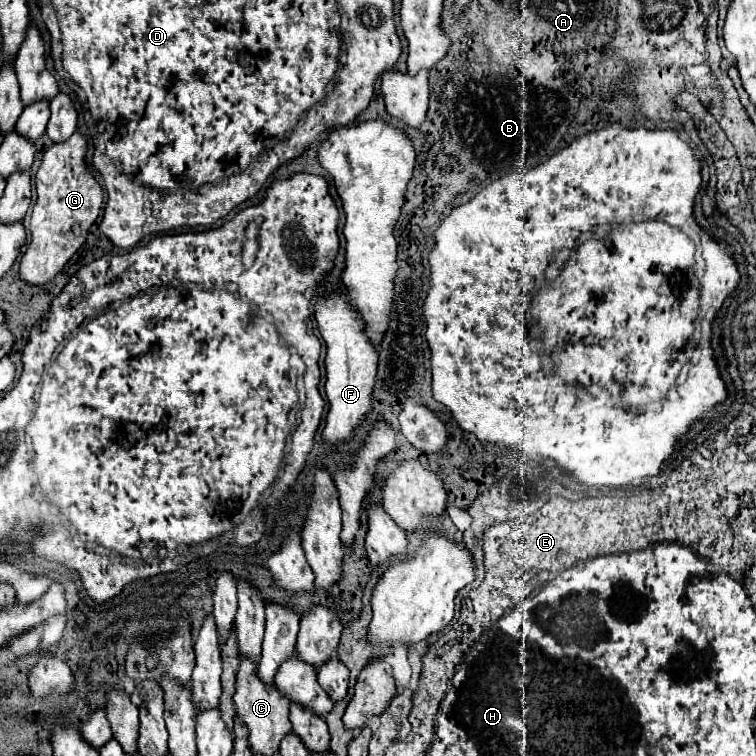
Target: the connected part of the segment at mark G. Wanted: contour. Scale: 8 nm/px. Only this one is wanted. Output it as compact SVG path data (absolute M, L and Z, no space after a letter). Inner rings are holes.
M76 132L66 142L52 144L42 158L36 174L36 204L30 222L30 244L20 262L20 276L30 284L50 282L70 260L70 256L84 244L92 222L102 208L102 186L86 164L86 138ZM82 232L82 234L74 234Z

